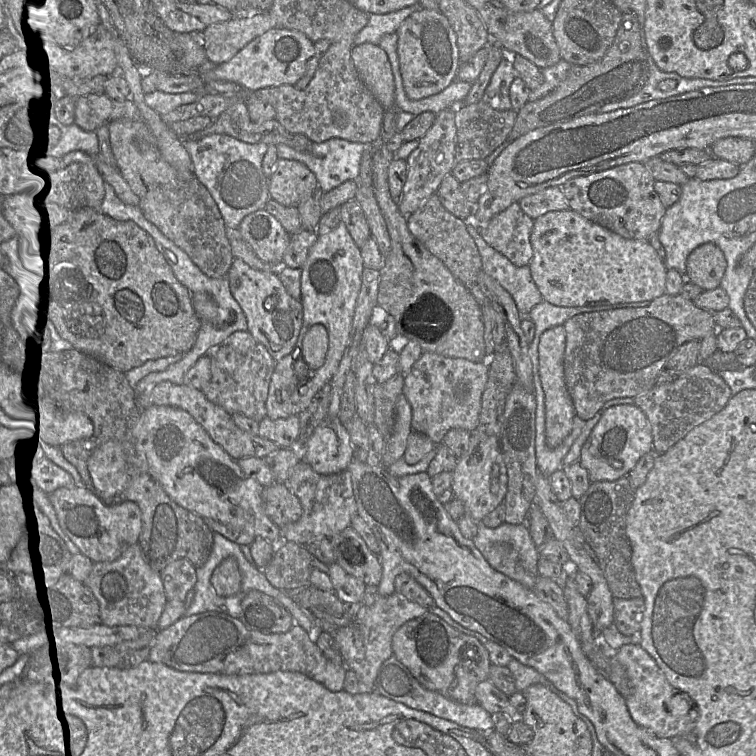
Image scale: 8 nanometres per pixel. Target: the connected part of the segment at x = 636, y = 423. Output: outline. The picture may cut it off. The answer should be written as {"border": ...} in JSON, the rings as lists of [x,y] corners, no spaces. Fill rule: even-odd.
{"border":[[[633,405],[608,408],[593,428],[581,449],[579,463],[587,471],[591,483],[615,481],[634,468],[638,460],[653,450],[651,425],[641,409]]]}

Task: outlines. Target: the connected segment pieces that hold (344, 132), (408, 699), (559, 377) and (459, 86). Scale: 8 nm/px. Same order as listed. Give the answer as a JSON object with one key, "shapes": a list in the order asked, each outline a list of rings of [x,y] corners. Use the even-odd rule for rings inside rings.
{"shapes":[[[[346,41],[331,42],[304,89],[286,84],[258,89],[252,93],[274,107],[275,119],[285,130],[304,135],[313,143],[340,138],[372,144],[379,136],[385,109],[360,79],[352,62],[353,45]]],[[[393,654],[381,665],[375,682],[375,692],[389,699],[405,704],[406,706],[428,712],[437,717],[455,722],[463,727],[471,728],[479,733],[489,733],[494,730],[491,714],[478,703],[463,704],[449,699],[439,692],[429,690],[412,675]]],[[[558,325],[544,331],[540,337],[539,376],[545,401],[545,439],[549,448],[558,447],[570,434],[576,415],[564,377],[565,329]]],[[[402,76],[399,78],[402,88],[397,89],[395,107],[399,111],[409,112],[415,116],[426,111],[438,114],[446,108],[462,104],[472,87],[470,82],[455,79],[437,94],[419,100],[411,100],[404,91]]]]}

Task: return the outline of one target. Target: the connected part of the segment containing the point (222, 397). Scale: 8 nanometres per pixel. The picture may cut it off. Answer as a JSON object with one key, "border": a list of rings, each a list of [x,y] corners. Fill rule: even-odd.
{"border":[[[227,343],[211,352],[211,378],[201,391],[212,403],[230,414],[240,413],[260,422],[266,416],[266,401],[275,360],[268,350],[257,343],[245,354],[237,352]]]}

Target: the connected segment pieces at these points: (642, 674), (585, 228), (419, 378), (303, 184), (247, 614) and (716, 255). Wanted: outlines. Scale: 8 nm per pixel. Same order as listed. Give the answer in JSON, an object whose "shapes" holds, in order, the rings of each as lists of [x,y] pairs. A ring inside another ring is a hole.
{"shapes":[[[[635,641],[625,644],[617,652],[612,652],[615,659],[624,667],[630,681],[630,694],[625,698],[632,719],[640,726],[650,730],[657,737],[675,738],[690,732],[696,725],[699,713],[690,704],[690,697],[671,686],[654,658]]],[[[567,209],[562,211],[551,211],[534,220],[531,233],[531,246],[533,256],[529,263],[532,278],[541,293],[543,300],[562,307],[595,307],[593,311],[608,310],[612,307],[618,307],[617,304],[652,301],[666,293],[666,276],[668,268],[662,256],[652,247],[648,240],[627,239],[613,231],[594,223],[579,213]]],[[[424,352],[409,373],[404,375],[403,394],[412,409],[412,428],[428,436],[436,445],[441,444],[448,431],[461,428],[472,432],[479,425],[482,395],[488,380],[488,362],[472,362],[434,352]]],[[[278,159],[268,182],[269,199],[284,206],[297,206],[316,187],[317,179],[305,164]]],[[[258,590],[244,594],[238,619],[247,628],[262,633],[284,633],[295,624],[281,603]]],[[[713,243],[695,248],[686,261],[685,279],[710,291],[720,286],[727,268],[722,250]]]]}

